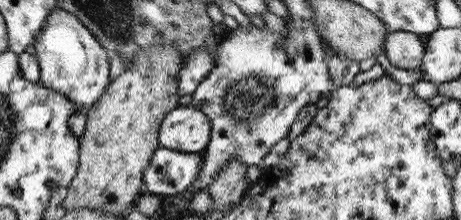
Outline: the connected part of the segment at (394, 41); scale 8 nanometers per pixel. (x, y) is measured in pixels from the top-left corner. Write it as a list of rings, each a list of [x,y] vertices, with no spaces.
[[[394,31],[388,34],[384,48],[388,61],[400,69],[418,69],[423,64],[424,43],[417,33]]]

